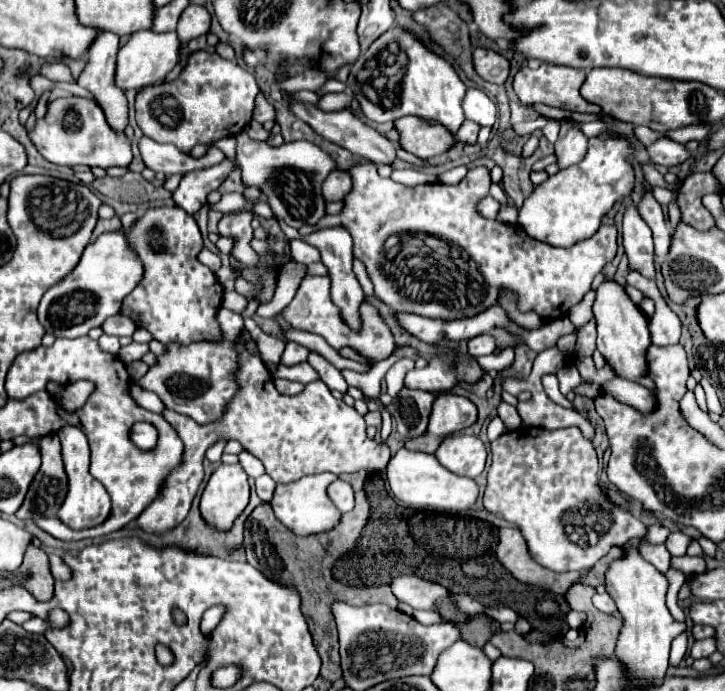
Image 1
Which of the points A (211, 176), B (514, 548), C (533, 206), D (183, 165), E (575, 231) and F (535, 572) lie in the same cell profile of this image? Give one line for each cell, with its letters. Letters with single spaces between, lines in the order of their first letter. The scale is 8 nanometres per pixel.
A
B F
C E
D

